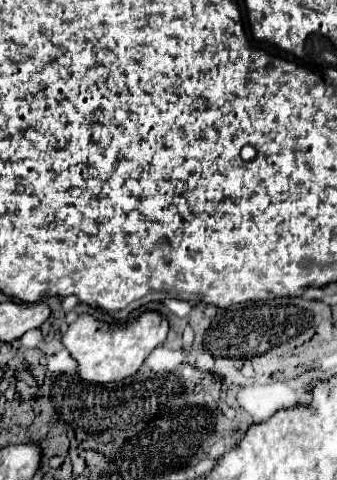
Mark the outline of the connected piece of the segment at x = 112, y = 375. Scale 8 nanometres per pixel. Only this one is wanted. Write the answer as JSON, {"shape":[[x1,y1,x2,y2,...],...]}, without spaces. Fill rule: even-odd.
{"shape":[[145,311,129,325,105,323,89,313,83,313,75,323,69,325,61,341,65,349,73,355,73,359,79,363,79,375,83,379,95,383,111,383,135,375,143,361,149,357,149,353,165,341,167,333,169,321,157,311]]}

